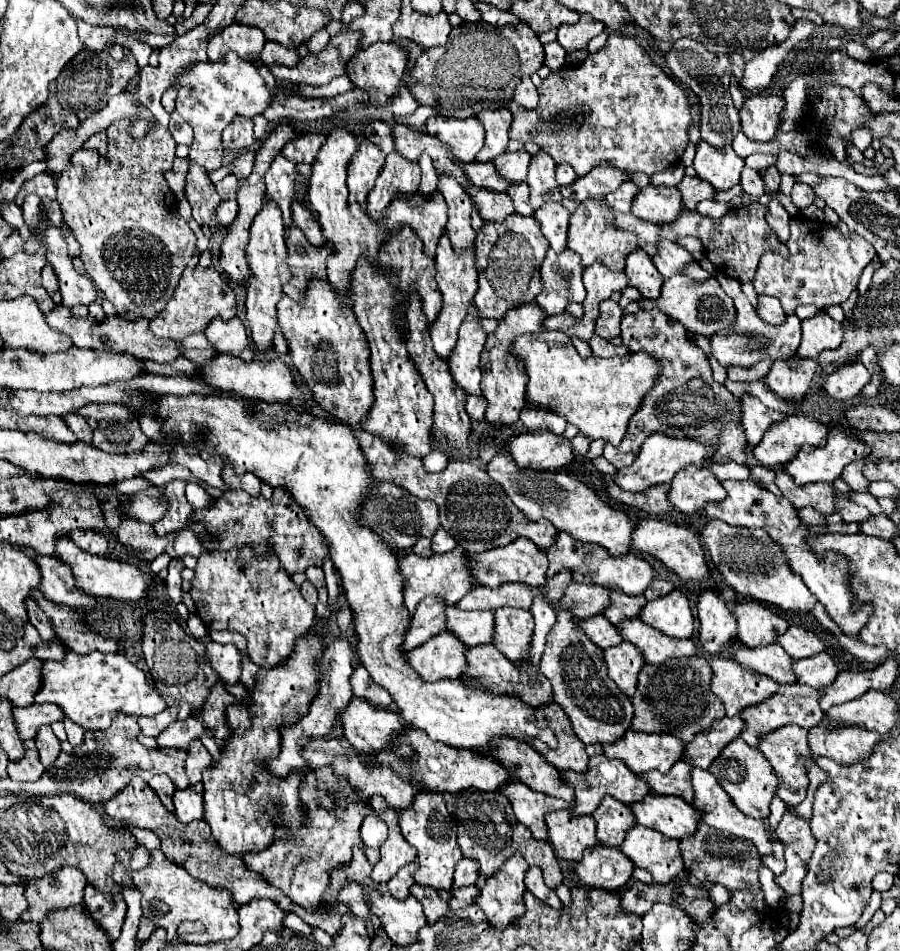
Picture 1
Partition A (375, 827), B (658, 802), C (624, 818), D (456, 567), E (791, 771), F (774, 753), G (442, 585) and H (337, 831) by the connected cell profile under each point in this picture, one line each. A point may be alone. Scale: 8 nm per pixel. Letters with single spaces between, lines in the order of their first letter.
A
B
C
D G
E F
H

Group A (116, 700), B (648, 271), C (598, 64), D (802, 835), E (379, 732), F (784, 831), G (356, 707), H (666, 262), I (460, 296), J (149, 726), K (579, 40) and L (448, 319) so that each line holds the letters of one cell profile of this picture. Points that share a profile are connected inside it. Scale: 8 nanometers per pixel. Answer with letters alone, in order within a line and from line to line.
A
B
C
D F
E G
H
I L
J
K

